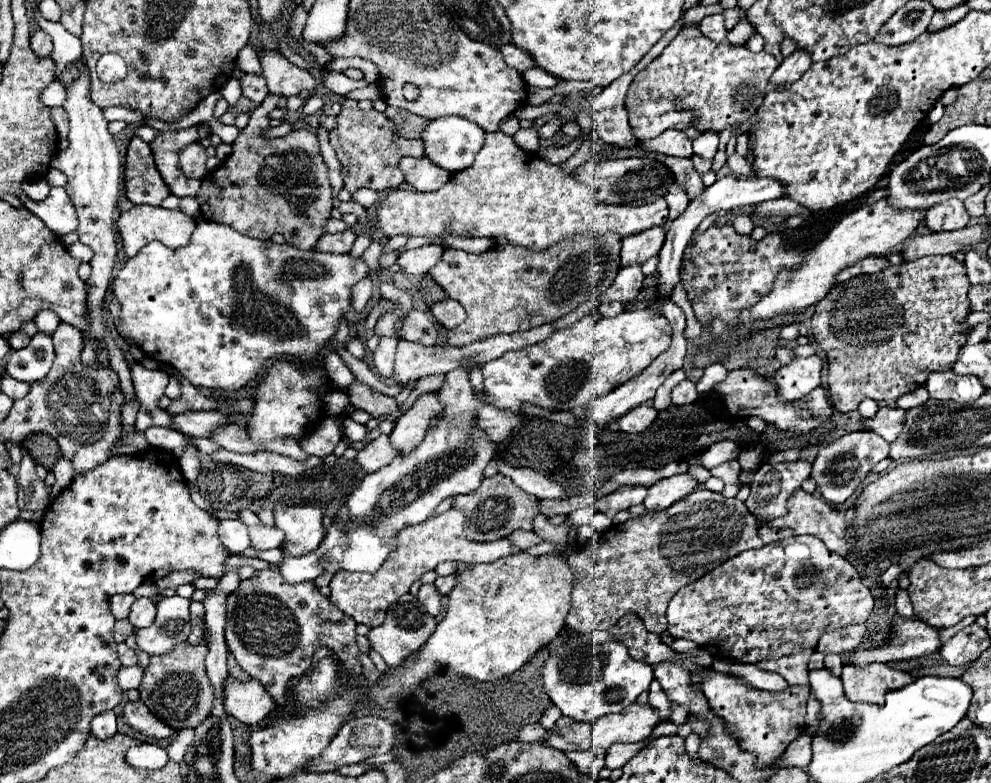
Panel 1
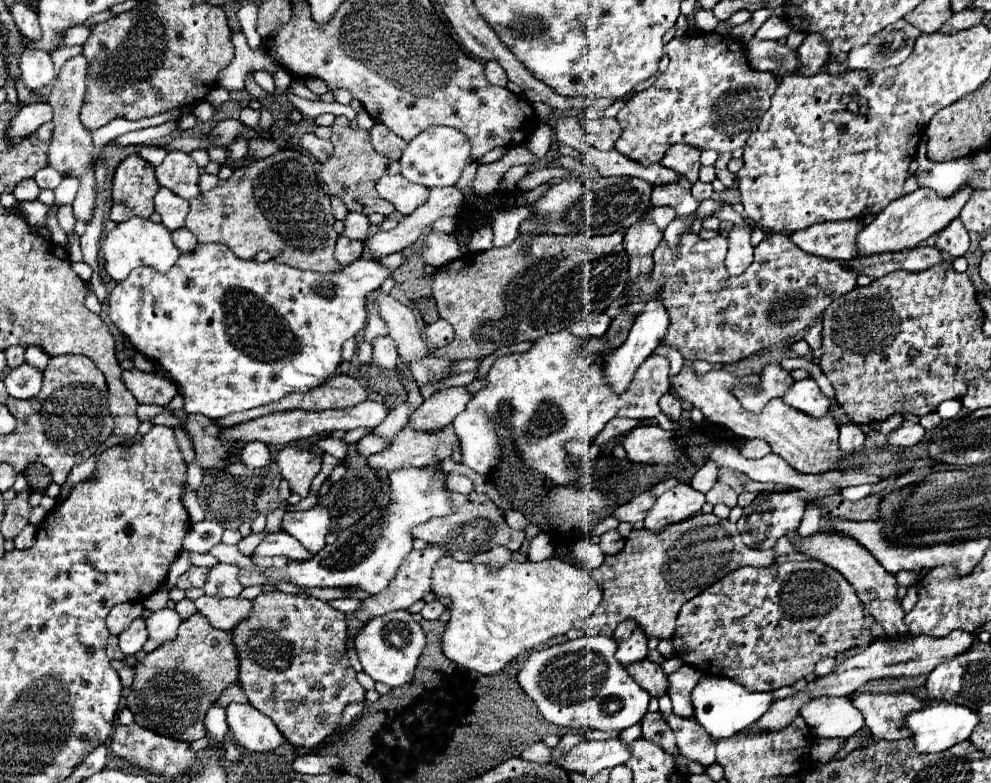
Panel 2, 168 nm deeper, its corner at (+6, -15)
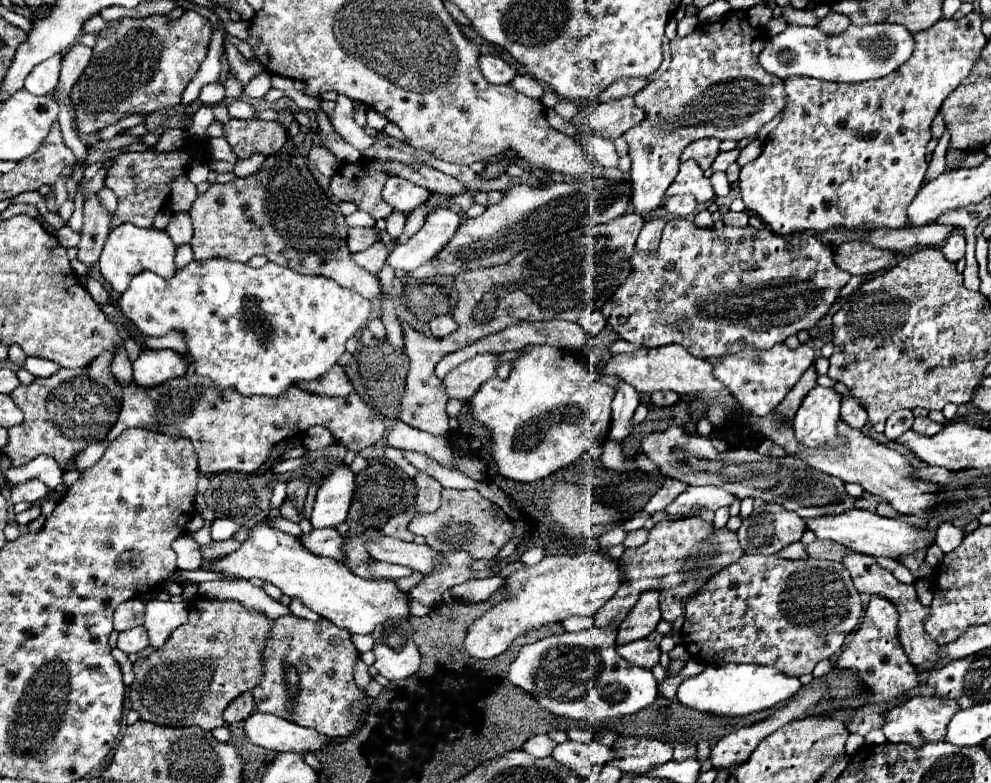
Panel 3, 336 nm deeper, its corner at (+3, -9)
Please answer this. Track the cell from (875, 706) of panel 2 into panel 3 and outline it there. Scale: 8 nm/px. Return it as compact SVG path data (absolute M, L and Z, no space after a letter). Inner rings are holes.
M911 697L905 703L883 713L883 733L891 743L909 743L919 747L923 741L941 741L953 713L959 711L955 701L941 701L939 697Z

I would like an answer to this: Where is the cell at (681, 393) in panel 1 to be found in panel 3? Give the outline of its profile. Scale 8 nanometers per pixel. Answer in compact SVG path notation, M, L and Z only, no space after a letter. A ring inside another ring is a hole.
M657 391L651 395L651 403L657 407L669 407L669 405L679 403L679 395L673 391Z

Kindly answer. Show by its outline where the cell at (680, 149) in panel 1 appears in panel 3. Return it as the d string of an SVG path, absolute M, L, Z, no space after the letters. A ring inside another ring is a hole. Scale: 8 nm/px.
M717 139L693 141L693 143L689 143L689 145L683 149L681 161L693 159L693 161L699 163L699 167L701 167L703 171L707 171L707 169L711 167L713 159L715 159L717 153L719 153L719 143L721 143L721 141L717 141Z

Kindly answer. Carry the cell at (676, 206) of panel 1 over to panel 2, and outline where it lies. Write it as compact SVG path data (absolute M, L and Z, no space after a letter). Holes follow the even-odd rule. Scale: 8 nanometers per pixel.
M678 175L676 181L654 187L654 191L652 191L652 205L656 205L656 207L670 205L670 207L676 209L678 217L692 215L698 209L700 201L692 197L690 189L692 189L692 183L684 175Z

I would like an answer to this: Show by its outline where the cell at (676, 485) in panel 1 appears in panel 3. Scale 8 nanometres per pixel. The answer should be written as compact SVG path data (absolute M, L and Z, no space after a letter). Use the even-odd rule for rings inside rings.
M689 485L685 493L677 495L671 505L667 505L665 513L669 517L689 517L697 515L701 509L719 509L723 505L731 505L735 501L733 495L723 491L721 487L693 487Z

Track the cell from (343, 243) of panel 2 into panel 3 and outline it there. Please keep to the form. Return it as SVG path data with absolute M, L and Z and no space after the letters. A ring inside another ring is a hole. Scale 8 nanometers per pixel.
M349 229L347 247L349 247L351 253L357 253L357 251L363 251L369 245L373 245L377 239L379 237L377 237L377 233L373 229Z

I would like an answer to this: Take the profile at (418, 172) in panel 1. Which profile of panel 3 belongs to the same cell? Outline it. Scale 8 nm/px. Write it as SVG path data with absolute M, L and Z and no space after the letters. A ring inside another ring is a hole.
M389 177L383 187L383 199L397 211L411 213L419 205L429 199L429 191L425 187L417 187L403 177Z

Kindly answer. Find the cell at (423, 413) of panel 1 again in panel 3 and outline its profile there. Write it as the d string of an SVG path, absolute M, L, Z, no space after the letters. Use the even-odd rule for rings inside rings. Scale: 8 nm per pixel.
M485 353L485 355L475 355L473 359L455 367L443 379L447 397L459 399L459 401L469 401L473 397L473 393L483 385L483 381L495 377L497 365L499 365L497 355Z

